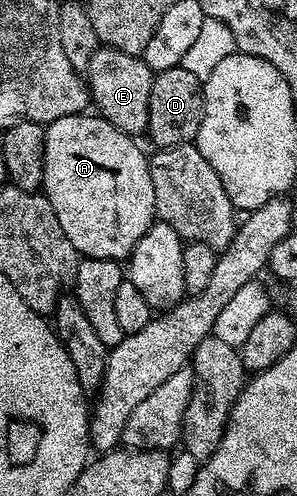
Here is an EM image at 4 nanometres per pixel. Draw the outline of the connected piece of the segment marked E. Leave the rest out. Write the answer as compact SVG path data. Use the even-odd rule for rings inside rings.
M101 46L90 58L86 83L95 111L109 120L114 127L133 138L148 132L148 107L154 73L140 56L131 56L117 48Z

